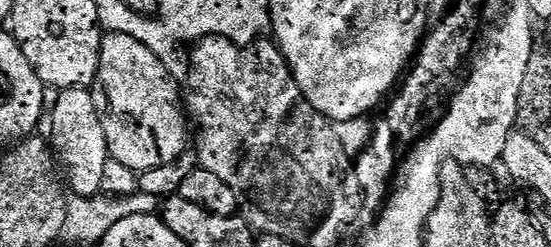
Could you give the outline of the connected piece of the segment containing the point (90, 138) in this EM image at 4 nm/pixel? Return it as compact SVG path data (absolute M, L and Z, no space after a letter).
M84 85L66 87L57 94L60 96L57 97L56 104L53 107L51 104L50 107L50 115L52 111L50 147L54 152L55 162L62 168L67 190L73 196L89 199L101 192L104 182L103 170L106 169L110 156L97 100L93 92L91 95L86 88Z

